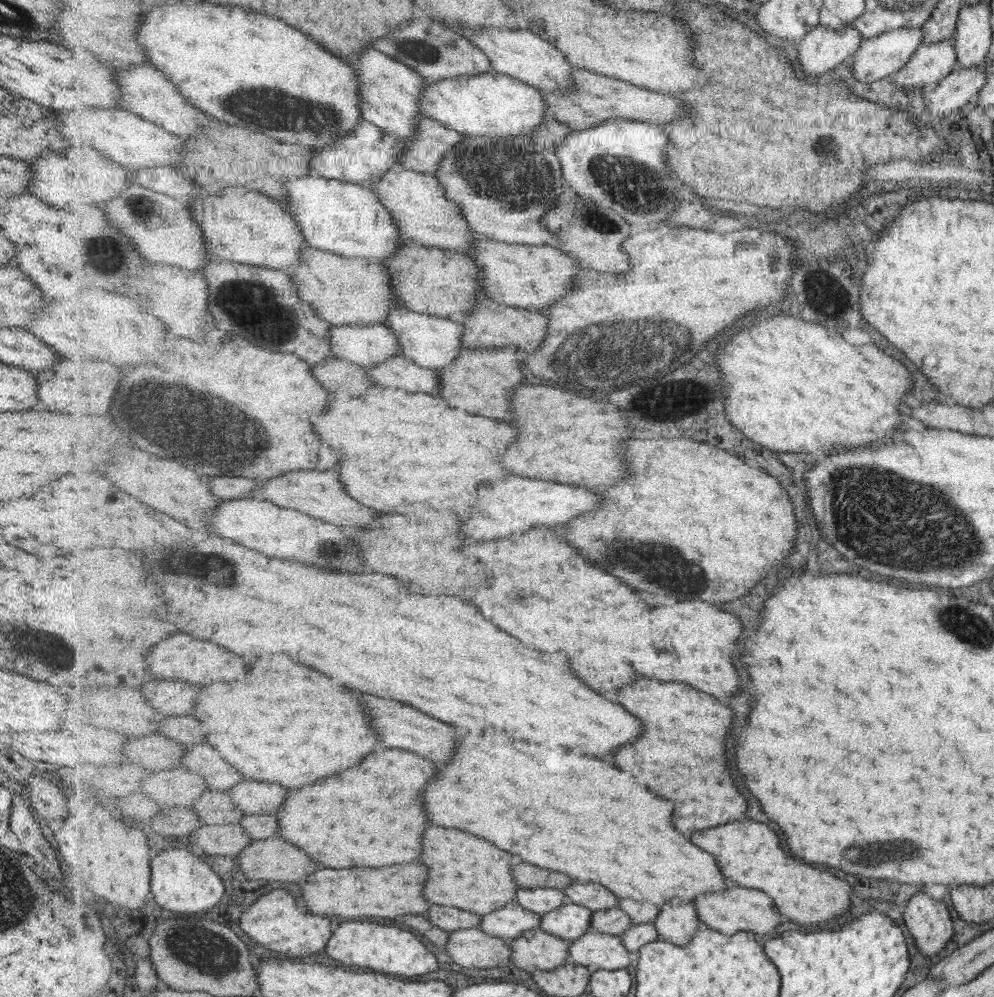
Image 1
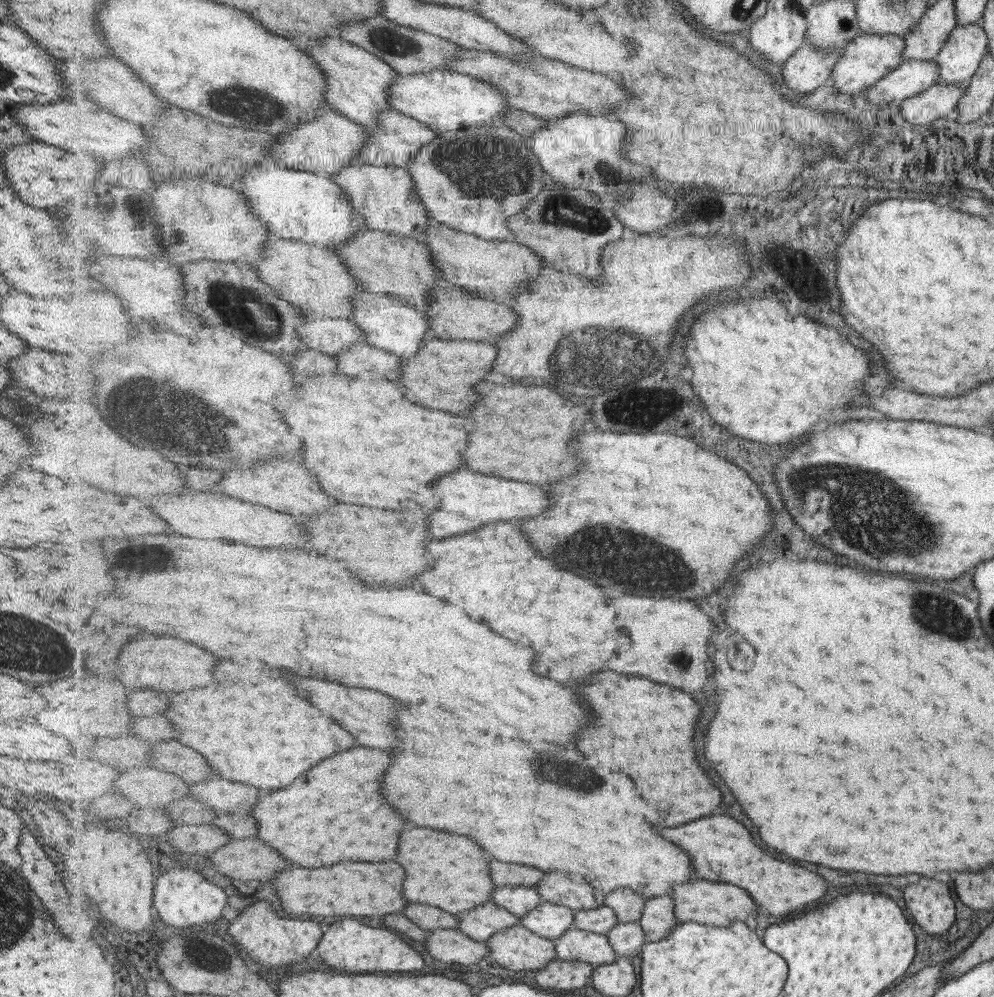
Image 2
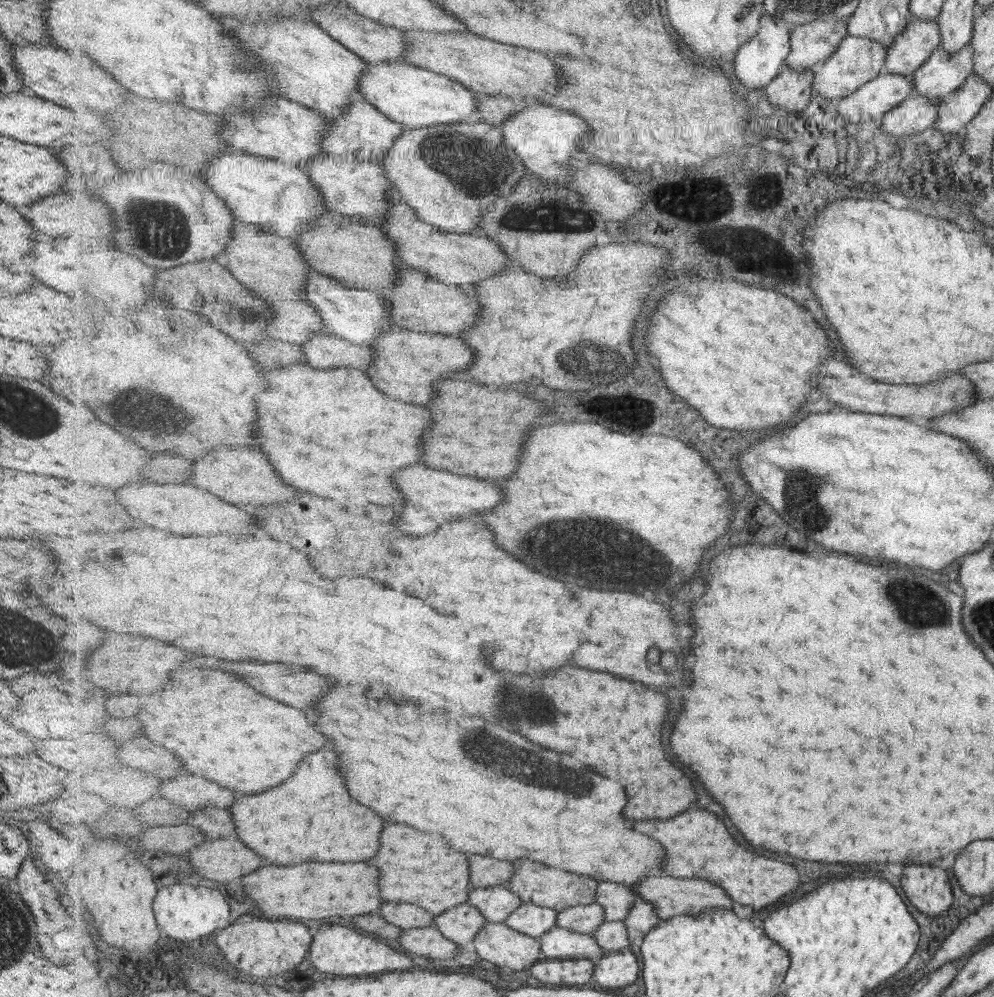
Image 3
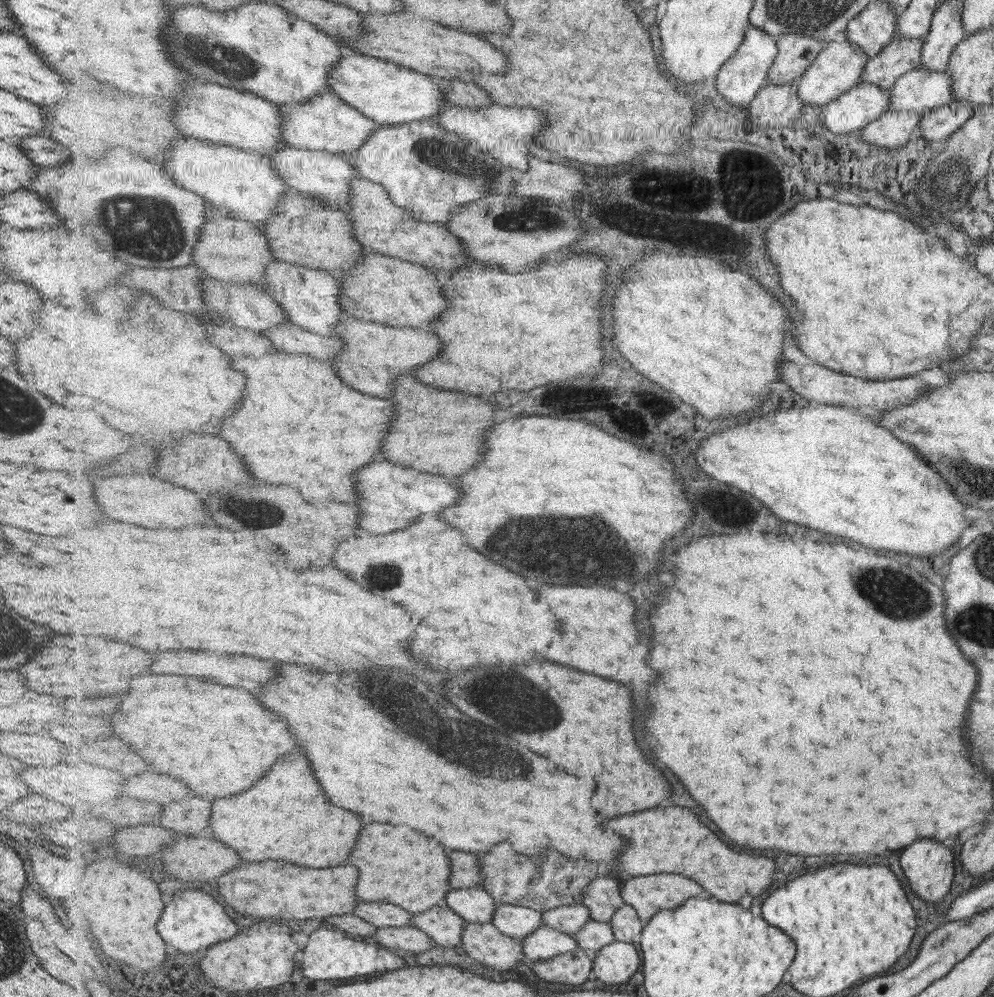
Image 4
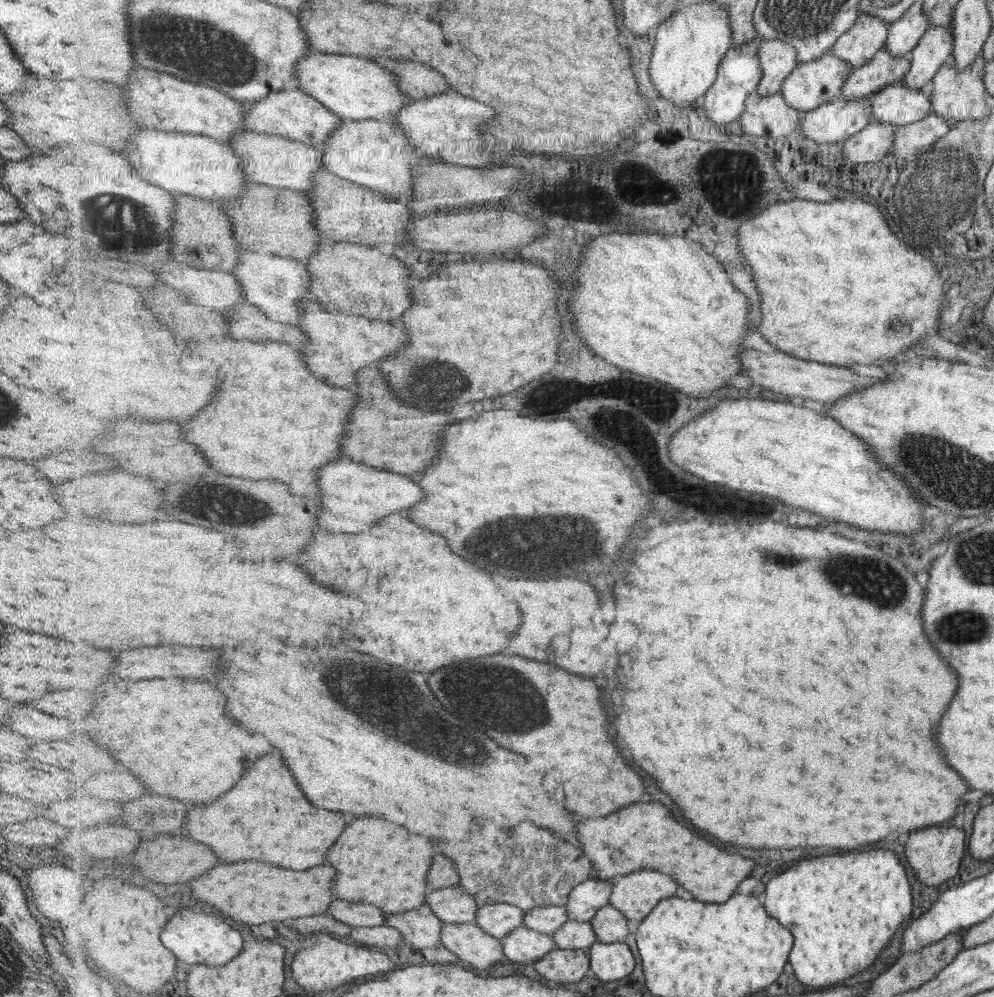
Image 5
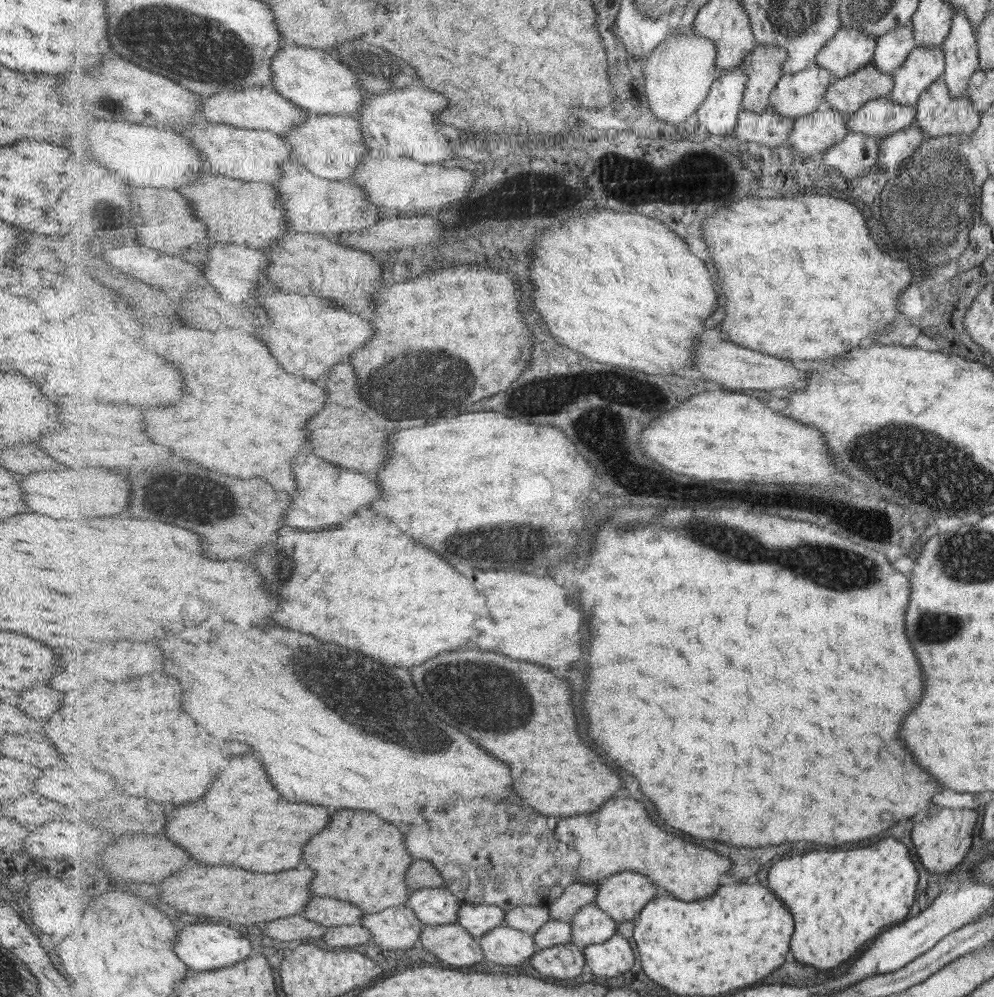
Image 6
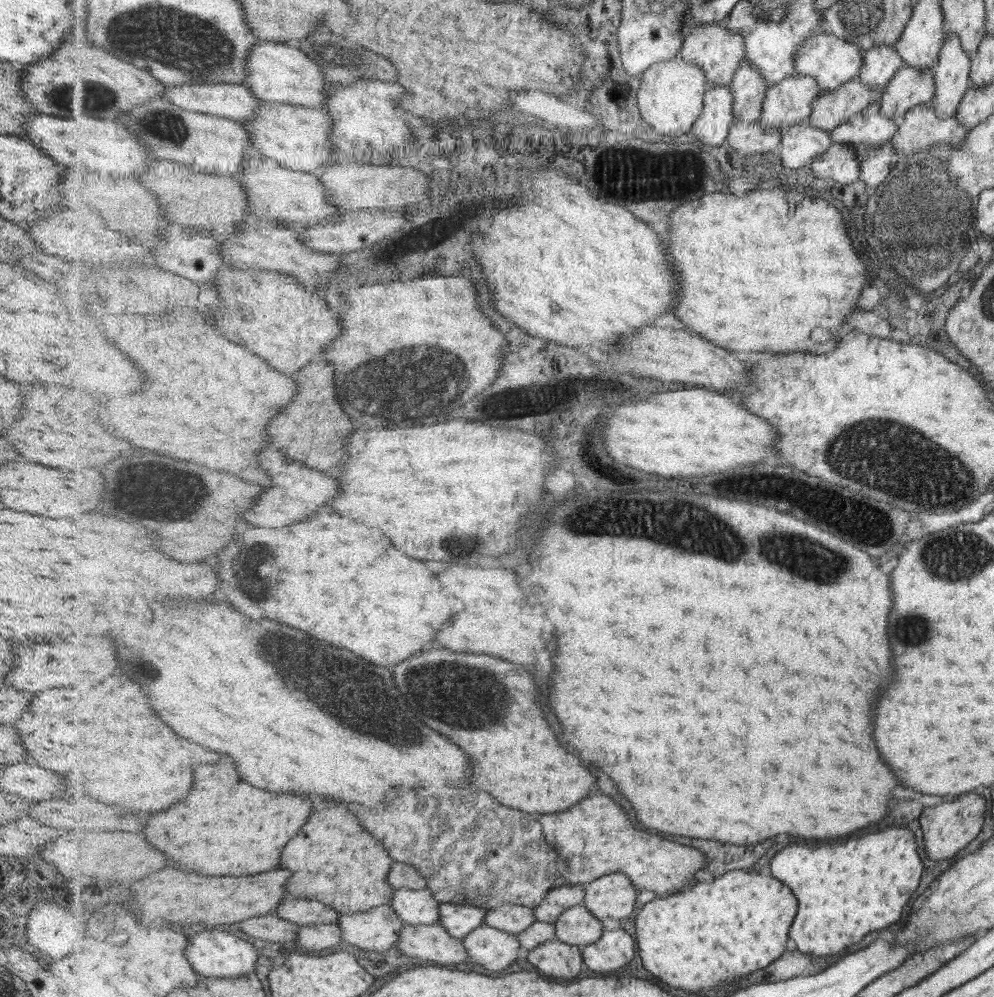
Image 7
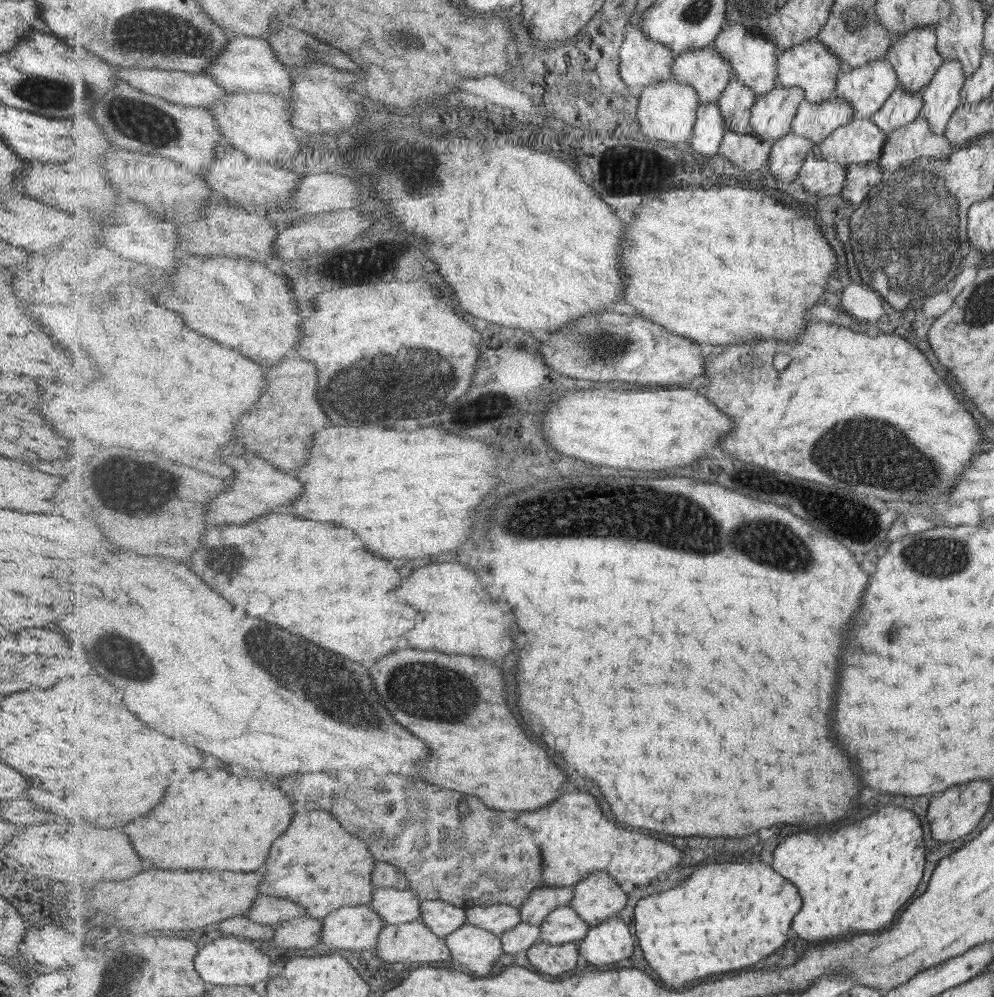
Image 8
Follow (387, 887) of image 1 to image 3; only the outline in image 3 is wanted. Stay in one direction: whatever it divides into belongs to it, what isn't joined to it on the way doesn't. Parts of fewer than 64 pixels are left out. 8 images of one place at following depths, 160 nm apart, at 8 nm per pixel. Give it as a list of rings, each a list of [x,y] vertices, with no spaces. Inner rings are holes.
[[[329,862],[329,864],[301,864],[301,866],[265,866],[259,868],[257,872],[249,874],[243,878],[247,894],[259,902],[261,910],[265,910],[267,916],[273,916],[275,919],[285,918],[313,918],[321,920],[322,918],[331,918],[331,916],[355,917],[371,912],[379,912],[383,904],[381,898],[381,872],[375,864],[371,862]]]

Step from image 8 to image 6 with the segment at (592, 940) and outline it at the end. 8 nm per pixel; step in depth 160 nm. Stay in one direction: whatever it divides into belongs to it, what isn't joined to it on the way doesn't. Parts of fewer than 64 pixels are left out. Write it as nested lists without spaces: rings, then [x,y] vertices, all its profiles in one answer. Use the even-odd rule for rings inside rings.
[[[619,933],[605,944],[592,944],[582,949],[586,964],[590,967],[592,974],[597,976],[615,978],[629,972],[635,964],[631,942]]]

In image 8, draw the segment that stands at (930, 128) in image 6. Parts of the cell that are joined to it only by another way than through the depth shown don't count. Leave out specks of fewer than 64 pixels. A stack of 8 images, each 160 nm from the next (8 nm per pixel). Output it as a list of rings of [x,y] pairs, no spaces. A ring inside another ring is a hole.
[[[923,116],[895,129],[888,135],[881,164],[890,172],[908,168],[921,158],[945,155],[952,151],[943,135],[931,134]]]

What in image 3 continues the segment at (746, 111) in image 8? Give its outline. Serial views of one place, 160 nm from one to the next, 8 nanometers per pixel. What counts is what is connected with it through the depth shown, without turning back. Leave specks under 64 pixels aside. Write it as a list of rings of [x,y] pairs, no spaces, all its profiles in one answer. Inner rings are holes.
[[[821,18],[799,25],[792,31],[792,52],[787,66],[795,72],[816,69],[837,52],[847,34],[847,19]]]

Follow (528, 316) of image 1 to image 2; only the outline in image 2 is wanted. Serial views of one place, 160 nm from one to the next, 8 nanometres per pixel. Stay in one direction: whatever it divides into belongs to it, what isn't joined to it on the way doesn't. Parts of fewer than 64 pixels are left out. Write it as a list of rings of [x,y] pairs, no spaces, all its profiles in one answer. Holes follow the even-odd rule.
[[[441,283],[432,290],[432,304],[425,309],[432,320],[432,338],[443,340],[471,339],[475,341],[495,342],[501,336],[518,326],[518,312],[502,303],[488,301],[485,298],[469,298],[458,287],[442,288]]]

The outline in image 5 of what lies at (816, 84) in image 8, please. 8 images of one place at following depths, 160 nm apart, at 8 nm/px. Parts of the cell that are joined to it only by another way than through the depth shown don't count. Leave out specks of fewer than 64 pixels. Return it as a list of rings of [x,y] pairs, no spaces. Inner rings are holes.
[[[860,13],[857,22],[841,36],[832,48],[855,69],[869,63],[888,42],[890,25],[881,17]]]

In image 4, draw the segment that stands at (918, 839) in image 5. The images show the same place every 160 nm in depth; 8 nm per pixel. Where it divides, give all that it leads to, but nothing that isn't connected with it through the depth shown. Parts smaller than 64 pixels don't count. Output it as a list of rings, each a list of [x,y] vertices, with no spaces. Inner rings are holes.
[[[921,840],[909,846],[901,858],[904,876],[916,895],[927,903],[940,902],[953,880],[953,856],[943,844]]]

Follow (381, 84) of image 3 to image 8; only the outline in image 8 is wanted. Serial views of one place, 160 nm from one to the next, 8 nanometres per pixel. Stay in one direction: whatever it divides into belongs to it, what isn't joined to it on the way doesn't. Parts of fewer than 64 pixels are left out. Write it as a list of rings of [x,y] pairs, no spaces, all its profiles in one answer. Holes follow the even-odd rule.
[[[233,36],[230,38],[224,53],[217,62],[210,66],[205,75],[213,79],[219,86],[225,88],[229,94],[257,94],[271,93],[282,98],[287,98],[293,87],[294,75],[289,68],[277,60],[273,46],[264,37]]]

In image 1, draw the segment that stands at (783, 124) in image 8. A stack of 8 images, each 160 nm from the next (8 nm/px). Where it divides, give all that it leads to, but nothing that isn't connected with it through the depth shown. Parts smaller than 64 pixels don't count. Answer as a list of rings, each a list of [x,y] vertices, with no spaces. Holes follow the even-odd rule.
[[[920,26],[916,29],[901,27],[879,36],[864,39],[853,60],[853,76],[859,82],[871,84],[881,79],[892,78],[912,60],[913,55],[917,52],[918,46],[923,44],[924,32]]]

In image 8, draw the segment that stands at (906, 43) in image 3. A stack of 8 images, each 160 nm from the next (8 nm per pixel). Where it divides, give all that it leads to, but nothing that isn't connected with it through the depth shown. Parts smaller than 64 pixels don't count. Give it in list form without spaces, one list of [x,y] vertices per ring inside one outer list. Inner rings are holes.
[[[836,95],[819,104],[804,100],[796,120],[793,121],[792,130],[803,138],[809,138],[818,149],[821,142],[827,140],[832,132],[848,125],[855,114],[851,104],[847,104],[847,100],[840,100]]]

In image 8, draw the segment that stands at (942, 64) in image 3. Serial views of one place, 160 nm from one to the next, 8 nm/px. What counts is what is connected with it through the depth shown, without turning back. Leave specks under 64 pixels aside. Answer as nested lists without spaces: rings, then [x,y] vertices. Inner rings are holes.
[[[854,117],[848,124],[832,132],[827,140],[821,142],[816,154],[831,162],[840,162],[842,165],[869,163],[878,161],[888,141],[888,135],[873,119],[873,117]]]

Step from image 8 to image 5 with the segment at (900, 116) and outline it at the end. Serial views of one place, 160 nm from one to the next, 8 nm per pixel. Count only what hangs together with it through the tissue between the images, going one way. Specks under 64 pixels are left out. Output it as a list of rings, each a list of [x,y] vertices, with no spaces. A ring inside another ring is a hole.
[[[951,23],[949,26],[929,25],[909,56],[912,68],[905,75],[905,84],[913,90],[928,88],[940,66],[951,59],[953,49]]]

